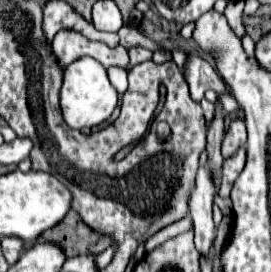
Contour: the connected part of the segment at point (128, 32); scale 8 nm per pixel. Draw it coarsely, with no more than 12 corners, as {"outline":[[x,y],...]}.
{"outline":[[132,26],[118,32],[119,44],[129,50],[142,46],[152,52],[164,51]]}

